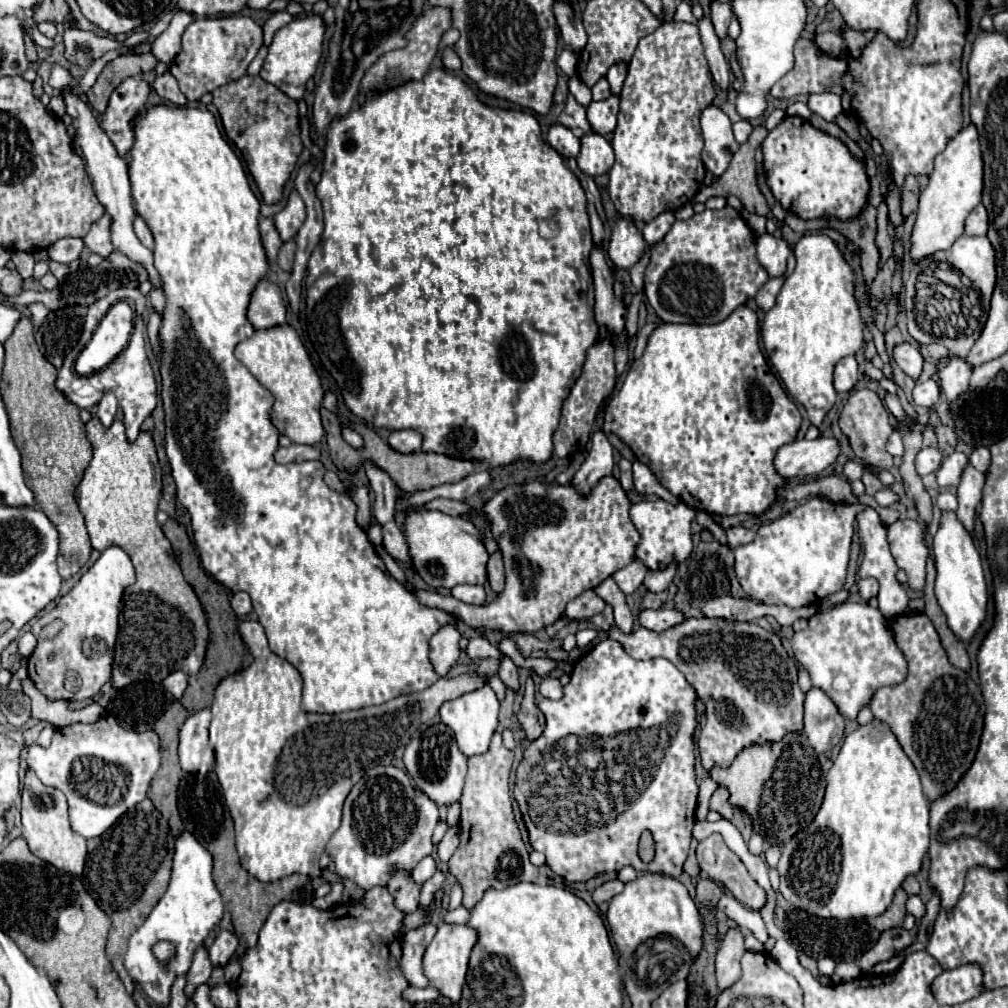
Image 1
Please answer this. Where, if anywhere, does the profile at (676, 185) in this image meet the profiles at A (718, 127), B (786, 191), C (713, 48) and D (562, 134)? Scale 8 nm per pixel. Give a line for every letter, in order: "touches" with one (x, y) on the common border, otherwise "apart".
A: touches (702, 136)
B: apart
C: touches (705, 55)
D: apart

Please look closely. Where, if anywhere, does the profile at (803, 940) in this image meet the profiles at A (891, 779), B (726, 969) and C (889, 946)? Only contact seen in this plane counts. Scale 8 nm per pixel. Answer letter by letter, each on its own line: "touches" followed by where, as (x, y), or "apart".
A: touches (849, 918)
B: apart
C: touches (876, 939)

